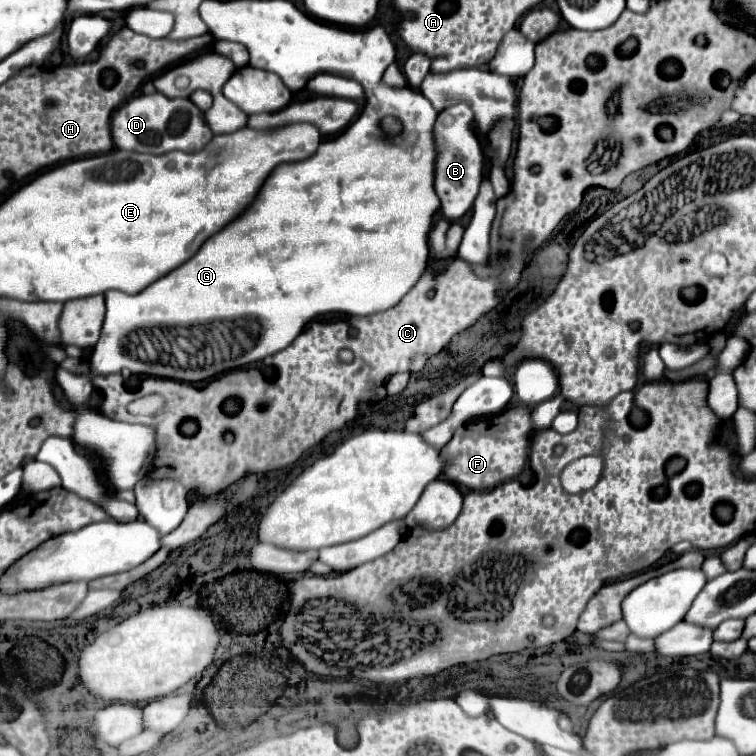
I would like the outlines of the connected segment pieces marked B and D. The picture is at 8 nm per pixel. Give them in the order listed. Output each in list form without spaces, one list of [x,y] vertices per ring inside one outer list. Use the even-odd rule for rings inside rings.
[[[457,104],[439,112],[433,128],[435,142],[435,192],[441,200],[441,214],[459,220],[471,206],[483,180],[483,152],[471,128],[473,112],[467,104]]]
[[[155,92],[139,94],[115,112],[111,120],[111,136],[119,150],[165,154],[171,150],[199,152],[209,144],[213,132],[205,122],[205,114],[189,98],[167,98],[161,92]]]

